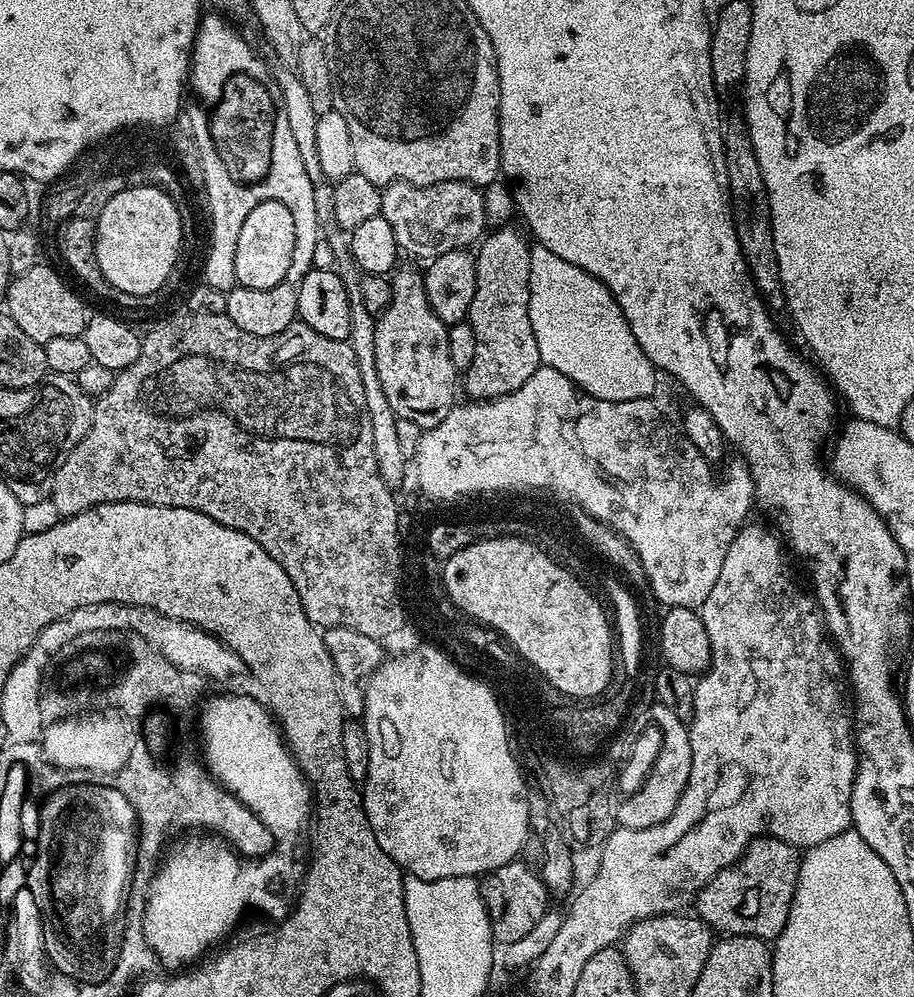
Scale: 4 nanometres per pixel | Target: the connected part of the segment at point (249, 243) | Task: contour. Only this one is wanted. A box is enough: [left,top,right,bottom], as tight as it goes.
[235,199,294,290]

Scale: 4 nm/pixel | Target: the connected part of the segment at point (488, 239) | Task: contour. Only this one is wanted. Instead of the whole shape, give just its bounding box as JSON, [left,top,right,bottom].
[462,226,542,401]

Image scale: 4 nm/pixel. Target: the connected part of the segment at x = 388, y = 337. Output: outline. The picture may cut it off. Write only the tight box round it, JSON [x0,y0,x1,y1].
[374,266,458,430]

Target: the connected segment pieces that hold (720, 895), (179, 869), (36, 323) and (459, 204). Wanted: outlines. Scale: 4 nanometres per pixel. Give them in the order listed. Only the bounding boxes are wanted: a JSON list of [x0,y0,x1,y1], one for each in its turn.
[[695,836,801,941],[145,834,306,970],[6,262,89,344],[380,180,489,262]]

